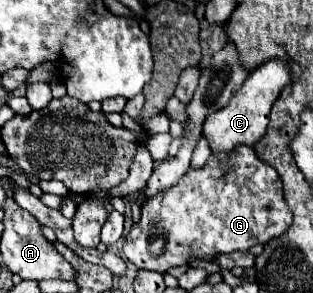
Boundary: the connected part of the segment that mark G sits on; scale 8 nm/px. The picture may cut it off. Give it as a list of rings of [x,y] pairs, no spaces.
[[[237,146],[225,166],[213,156],[199,170],[189,172],[177,186],[145,200],[141,208],[141,220],[131,228],[131,262],[143,270],[155,270],[165,274],[173,266],[185,266],[187,260],[211,260],[221,252],[249,250],[255,244],[267,244],[271,238],[281,236],[291,226],[291,210],[283,198],[283,184],[273,166],[257,158],[253,148]]]

